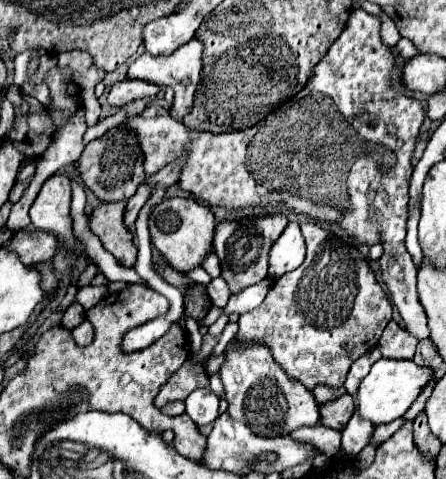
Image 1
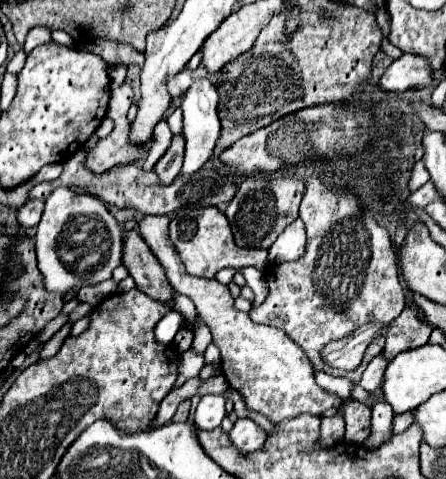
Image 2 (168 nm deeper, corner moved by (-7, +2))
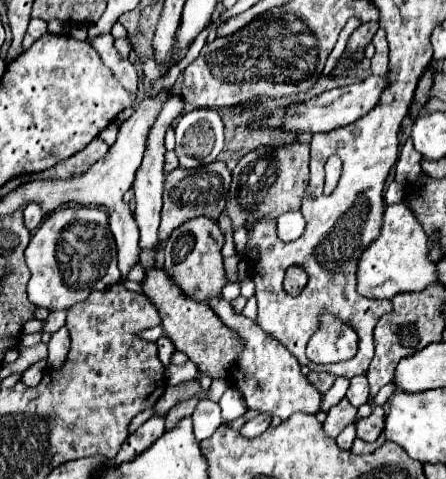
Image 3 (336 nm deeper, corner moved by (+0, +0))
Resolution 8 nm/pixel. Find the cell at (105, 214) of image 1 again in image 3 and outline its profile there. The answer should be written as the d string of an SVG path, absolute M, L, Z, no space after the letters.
M156 267L152 271L146 271L144 293L156 305L162 319L162 327L170 337L170 341L174 343L174 347L186 353L192 363L196 363L198 367L196 379L202 379L202 377L226 379L244 349L244 341L240 339L240 335L236 331L230 331L220 321L220 317L212 311L212 307L208 307L208 303L196 303L180 295L180 289L176 289L174 283L168 279L168 275L164 275L164 271Z

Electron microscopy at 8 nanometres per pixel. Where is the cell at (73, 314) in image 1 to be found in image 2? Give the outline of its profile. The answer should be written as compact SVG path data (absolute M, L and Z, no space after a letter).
M65 323L45 345L43 345L43 351L41 351L41 359L45 359L45 357L53 357L57 351L59 351L59 345L63 343L63 339L67 337L67 335L71 335L71 325L73 323Z

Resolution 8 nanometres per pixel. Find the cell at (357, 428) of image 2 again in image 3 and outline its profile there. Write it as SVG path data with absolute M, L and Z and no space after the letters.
M374 405L374 409L372 409L370 417L360 419L360 421L356 423L358 437L360 437L360 439L364 439L364 441L368 441L368 443L376 441L376 439L378 439L378 435L384 431L384 419L386 419L384 409L382 409L382 407L378 407L378 405Z

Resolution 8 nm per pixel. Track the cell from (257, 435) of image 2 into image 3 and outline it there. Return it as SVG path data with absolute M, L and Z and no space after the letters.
M260 413L258 417L250 419L250 421L240 429L240 433L242 433L244 437L256 437L256 435L264 433L264 429L268 429L268 427L270 427L270 421L272 421L272 417L270 417L270 415Z

